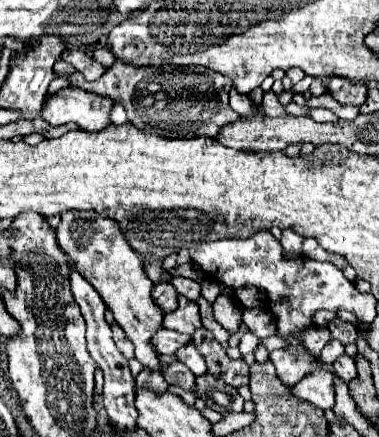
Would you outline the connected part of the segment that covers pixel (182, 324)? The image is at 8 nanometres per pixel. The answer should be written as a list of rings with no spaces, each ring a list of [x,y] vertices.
[[[179,296],[179,308],[163,316],[163,328],[169,328],[181,334],[193,334],[197,328],[201,328],[197,304]]]

